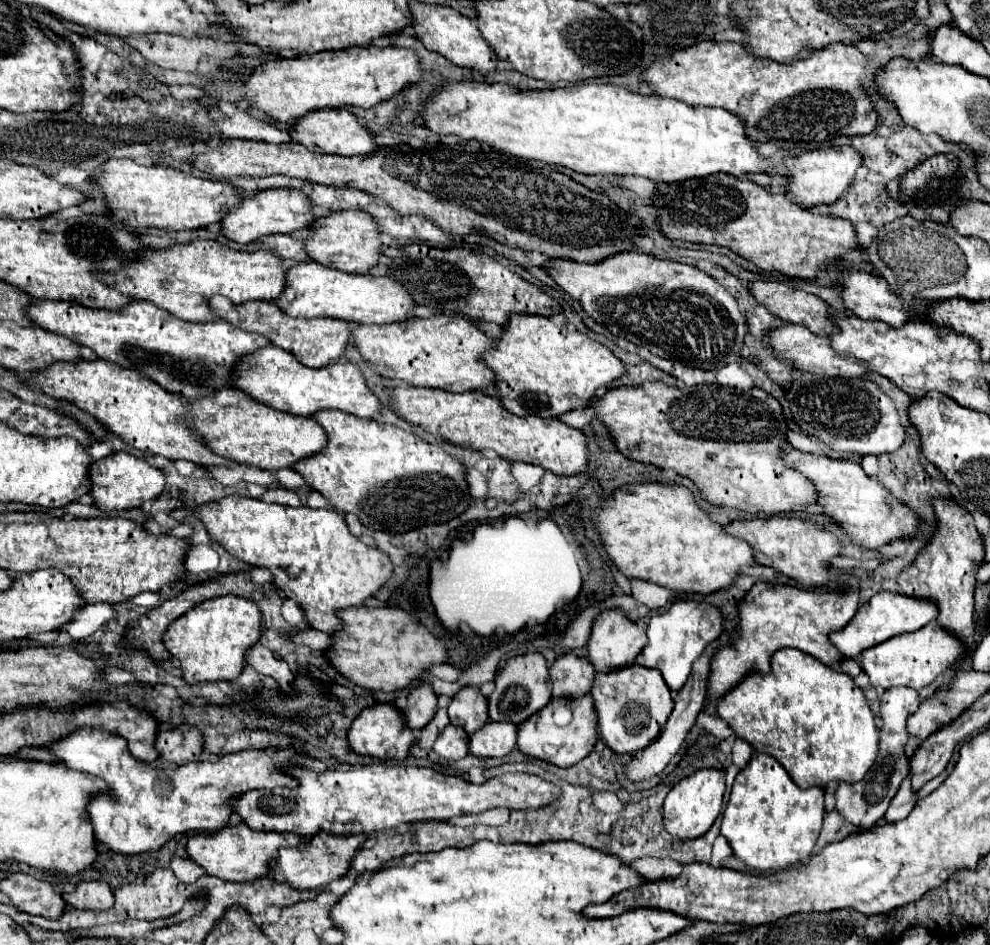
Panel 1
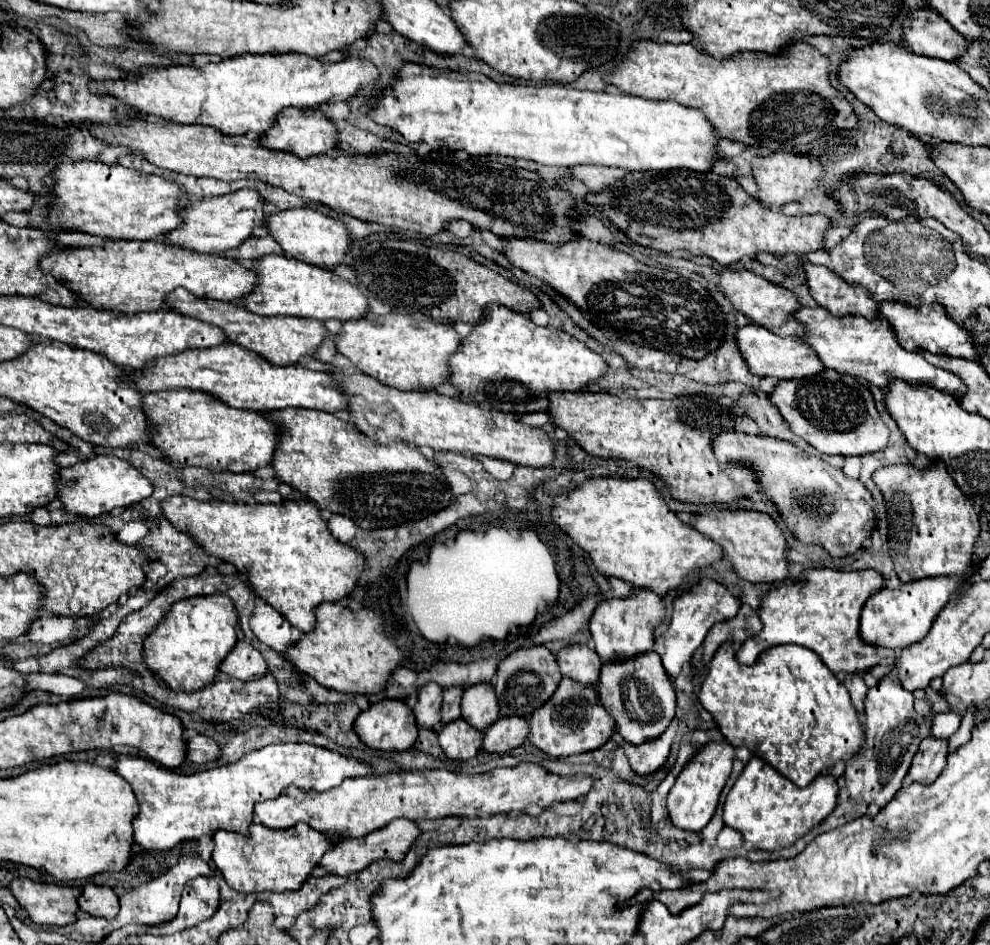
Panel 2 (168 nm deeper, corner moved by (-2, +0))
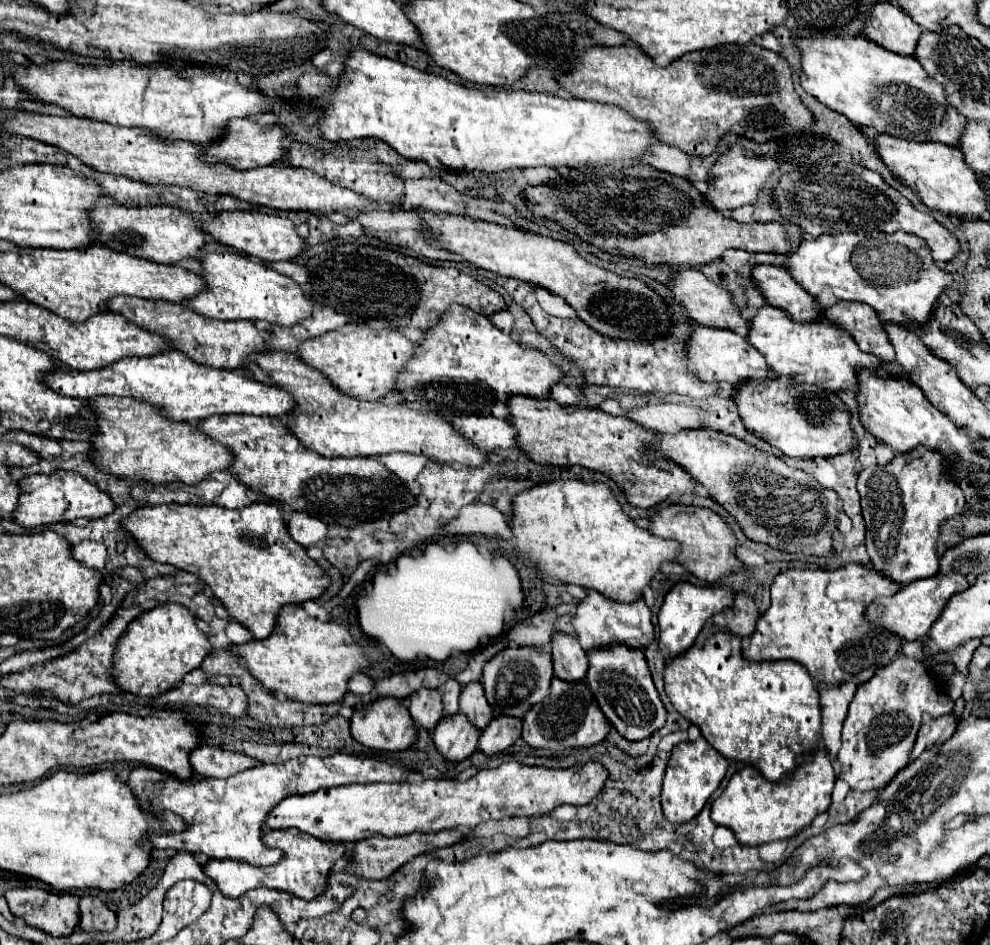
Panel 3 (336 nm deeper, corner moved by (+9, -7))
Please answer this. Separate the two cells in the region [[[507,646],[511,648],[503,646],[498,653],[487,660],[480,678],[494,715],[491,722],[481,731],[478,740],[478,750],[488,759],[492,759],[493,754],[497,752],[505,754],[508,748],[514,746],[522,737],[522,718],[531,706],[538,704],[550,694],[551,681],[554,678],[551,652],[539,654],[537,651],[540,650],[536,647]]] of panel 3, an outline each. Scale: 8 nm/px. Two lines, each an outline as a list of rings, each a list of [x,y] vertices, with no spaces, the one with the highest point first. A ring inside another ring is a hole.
[[[507,645],[511,648],[503,646],[498,653],[491,659],[487,660],[482,670],[482,677],[480,683],[483,685],[487,701],[494,717],[499,715],[506,715],[511,717],[523,718],[531,706],[538,704],[550,694],[550,687],[552,678],[554,678],[552,668],[552,655],[547,651],[547,654],[539,654],[539,648],[536,647],[516,647]]]
[[[499,715],[493,717],[481,731],[478,750],[488,759],[492,759],[493,754],[497,752],[501,752],[501,755],[505,754],[520,737],[522,737],[522,718]]]

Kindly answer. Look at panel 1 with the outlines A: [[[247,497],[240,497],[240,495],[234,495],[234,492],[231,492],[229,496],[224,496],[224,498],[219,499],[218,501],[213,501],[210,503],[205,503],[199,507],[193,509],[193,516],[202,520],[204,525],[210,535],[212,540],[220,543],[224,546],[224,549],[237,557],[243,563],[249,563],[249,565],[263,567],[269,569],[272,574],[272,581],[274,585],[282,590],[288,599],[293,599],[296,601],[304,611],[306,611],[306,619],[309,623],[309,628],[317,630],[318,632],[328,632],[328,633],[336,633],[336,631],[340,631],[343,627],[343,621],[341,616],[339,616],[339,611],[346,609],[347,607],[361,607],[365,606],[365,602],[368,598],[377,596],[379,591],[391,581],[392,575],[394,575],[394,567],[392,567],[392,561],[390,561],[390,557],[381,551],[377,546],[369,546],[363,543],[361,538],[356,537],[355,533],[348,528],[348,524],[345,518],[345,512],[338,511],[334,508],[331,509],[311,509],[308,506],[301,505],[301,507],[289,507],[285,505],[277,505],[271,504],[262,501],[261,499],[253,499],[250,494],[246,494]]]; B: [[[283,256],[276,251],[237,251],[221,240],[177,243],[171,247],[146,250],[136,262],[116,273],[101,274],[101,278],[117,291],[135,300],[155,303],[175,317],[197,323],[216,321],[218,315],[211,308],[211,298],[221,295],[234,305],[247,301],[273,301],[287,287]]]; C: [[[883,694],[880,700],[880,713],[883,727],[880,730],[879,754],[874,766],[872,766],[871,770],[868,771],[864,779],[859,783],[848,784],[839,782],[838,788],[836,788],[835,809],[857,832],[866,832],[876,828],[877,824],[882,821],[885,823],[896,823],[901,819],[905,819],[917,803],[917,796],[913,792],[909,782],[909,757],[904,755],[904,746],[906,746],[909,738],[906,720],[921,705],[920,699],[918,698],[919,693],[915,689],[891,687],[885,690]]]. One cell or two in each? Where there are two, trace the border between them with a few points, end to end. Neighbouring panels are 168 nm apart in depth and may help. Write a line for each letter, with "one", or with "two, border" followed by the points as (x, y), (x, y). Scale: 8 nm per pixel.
A: one
B: one
C: two, border (908, 776), (899, 784), (895, 795), (883, 814), (882, 820)

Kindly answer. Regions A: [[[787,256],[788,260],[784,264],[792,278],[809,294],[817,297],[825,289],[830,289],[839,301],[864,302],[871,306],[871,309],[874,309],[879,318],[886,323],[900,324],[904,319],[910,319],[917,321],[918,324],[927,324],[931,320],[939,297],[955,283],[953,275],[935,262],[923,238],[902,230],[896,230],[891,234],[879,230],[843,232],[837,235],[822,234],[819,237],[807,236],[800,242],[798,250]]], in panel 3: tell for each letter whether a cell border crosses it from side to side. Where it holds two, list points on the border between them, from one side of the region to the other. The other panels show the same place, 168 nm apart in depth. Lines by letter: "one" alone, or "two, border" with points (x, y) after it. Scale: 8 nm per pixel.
A: one

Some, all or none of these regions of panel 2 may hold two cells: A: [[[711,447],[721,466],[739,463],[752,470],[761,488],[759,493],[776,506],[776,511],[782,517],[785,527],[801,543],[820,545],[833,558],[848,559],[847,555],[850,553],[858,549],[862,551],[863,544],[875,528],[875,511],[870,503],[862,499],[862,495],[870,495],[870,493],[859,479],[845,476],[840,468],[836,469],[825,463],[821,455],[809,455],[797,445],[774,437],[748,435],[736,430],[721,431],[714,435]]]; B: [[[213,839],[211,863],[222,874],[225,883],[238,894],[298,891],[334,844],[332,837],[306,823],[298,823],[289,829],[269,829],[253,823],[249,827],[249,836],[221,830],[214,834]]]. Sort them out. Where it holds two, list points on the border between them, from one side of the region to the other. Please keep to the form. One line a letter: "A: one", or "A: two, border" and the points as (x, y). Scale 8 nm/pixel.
A: one
B: one

